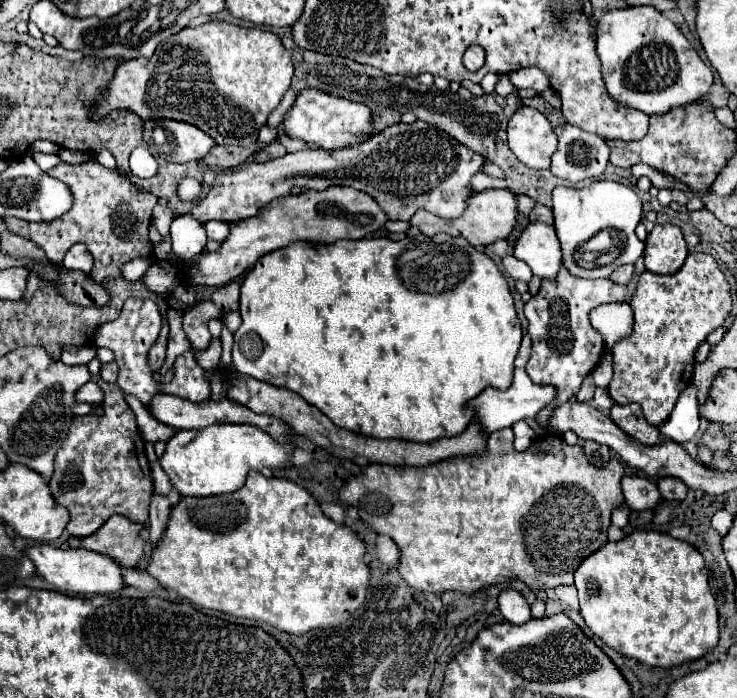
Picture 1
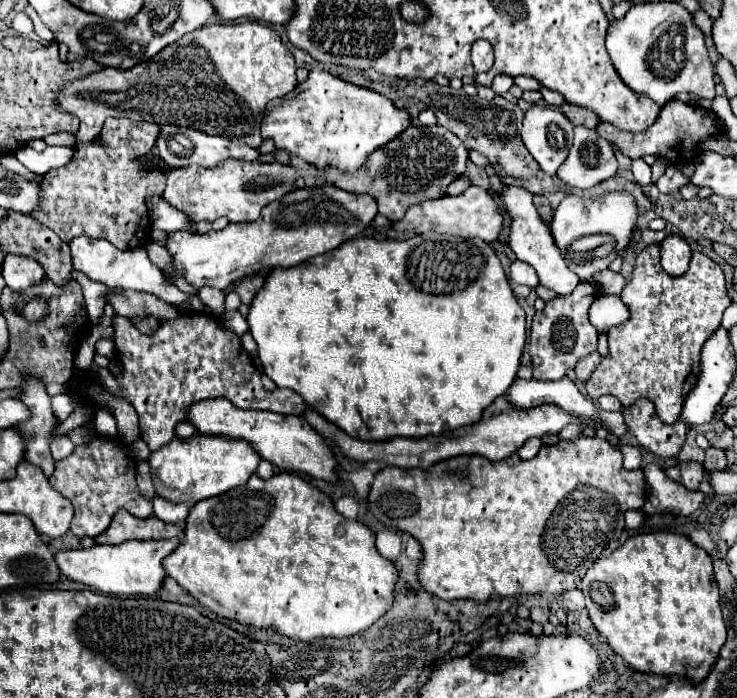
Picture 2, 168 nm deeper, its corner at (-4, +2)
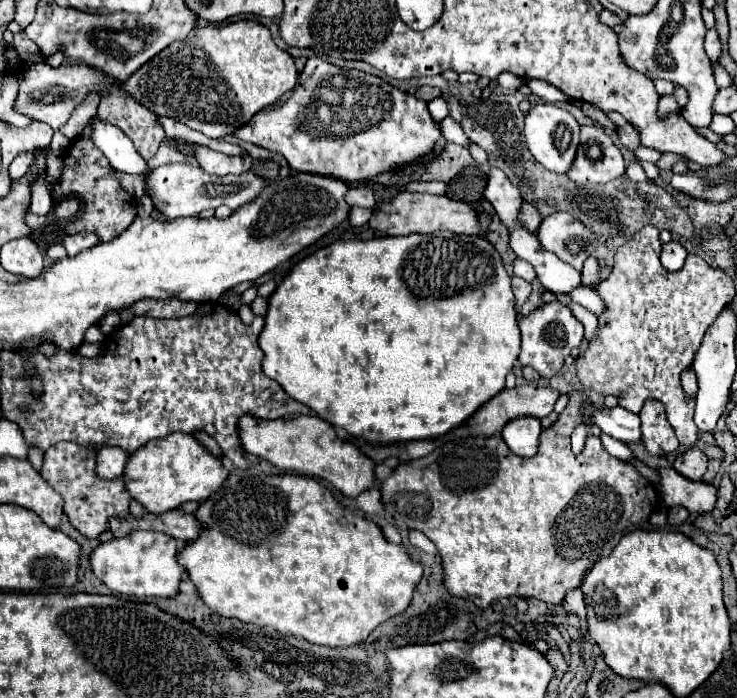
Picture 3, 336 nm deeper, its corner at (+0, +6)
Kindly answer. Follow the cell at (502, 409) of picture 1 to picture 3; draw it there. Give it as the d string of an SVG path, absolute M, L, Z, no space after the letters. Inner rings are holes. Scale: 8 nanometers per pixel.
M619 406L613 410L597 408L593 410L595 424L615 440L625 444L635 444L641 440L641 420L629 410L621 410Z

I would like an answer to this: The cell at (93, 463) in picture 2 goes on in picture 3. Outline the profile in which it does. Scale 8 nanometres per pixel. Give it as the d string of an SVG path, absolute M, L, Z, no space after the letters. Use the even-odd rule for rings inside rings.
M59 442L57 446L51 446L45 452L41 476L49 482L53 490L57 490L63 496L63 510L69 516L69 522L87 538L97 538L99 534L103 534L111 518L129 516L131 498L125 490L123 480L99 480L95 474L95 454L91 450L75 446L73 442Z

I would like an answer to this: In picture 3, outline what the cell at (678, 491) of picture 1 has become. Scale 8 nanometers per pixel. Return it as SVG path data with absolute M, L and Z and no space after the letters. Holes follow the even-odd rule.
M689 448L675 458L673 468L689 480L701 480L707 470L707 456L699 448Z

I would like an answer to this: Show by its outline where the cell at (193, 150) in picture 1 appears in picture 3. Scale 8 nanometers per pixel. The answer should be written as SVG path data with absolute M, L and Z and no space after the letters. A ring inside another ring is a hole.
M195 146L195 158L207 174L215 174L215 176L243 174L251 168L251 158L249 156L245 156L245 158L229 156L229 154L209 150L205 146Z

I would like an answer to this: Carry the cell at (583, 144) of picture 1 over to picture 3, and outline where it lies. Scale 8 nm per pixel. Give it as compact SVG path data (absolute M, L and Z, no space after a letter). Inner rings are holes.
M583 126L577 158L567 176L577 184L603 184L625 174L621 150L603 128Z

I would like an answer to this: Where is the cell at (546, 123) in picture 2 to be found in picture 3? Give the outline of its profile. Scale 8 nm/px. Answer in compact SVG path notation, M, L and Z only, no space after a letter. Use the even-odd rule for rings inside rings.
M555 104L533 106L529 114L525 116L525 138L527 138L529 152L545 168L559 172L559 174L567 174L579 148L579 128L581 128L579 122L567 110Z

